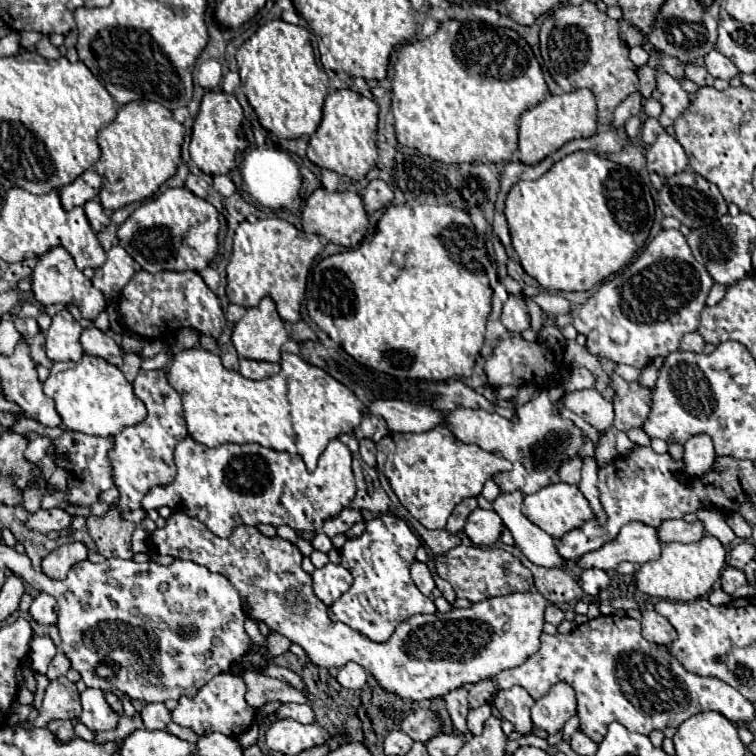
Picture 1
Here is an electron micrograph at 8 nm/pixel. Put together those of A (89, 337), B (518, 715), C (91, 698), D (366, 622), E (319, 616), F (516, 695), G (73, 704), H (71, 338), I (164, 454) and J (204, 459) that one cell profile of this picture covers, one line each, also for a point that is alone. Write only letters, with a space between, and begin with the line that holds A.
A
B F
C
D
E
G
H
I
J

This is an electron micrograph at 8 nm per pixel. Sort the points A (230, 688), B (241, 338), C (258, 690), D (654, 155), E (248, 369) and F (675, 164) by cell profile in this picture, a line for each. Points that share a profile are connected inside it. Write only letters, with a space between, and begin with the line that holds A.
A
B
C
D F
E

